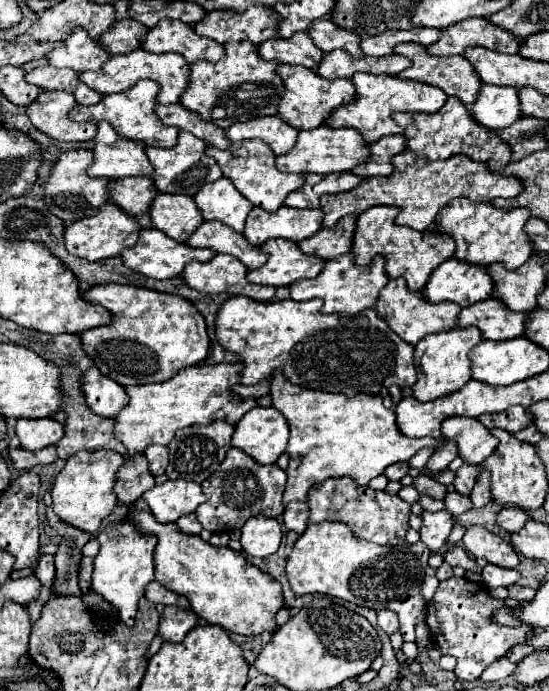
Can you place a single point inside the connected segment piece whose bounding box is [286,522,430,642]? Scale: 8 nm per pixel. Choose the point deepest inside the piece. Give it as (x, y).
(327, 558)

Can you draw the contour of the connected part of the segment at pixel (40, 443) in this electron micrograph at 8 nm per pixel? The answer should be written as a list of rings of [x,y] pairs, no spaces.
[[[20,418],[16,434],[24,450],[42,450],[58,444],[64,436],[64,426],[52,418]]]

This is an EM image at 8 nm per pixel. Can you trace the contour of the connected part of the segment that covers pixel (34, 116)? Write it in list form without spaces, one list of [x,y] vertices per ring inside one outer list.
[[[40,92],[38,98],[26,106],[26,116],[30,118],[34,128],[44,132],[52,140],[92,140],[96,124],[72,122],[68,118],[68,112],[74,106],[76,100],[68,92]]]

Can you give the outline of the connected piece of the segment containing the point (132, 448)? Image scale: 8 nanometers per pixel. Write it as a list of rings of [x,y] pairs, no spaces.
[[[202,364],[182,368],[174,378],[160,384],[126,386],[130,402],[114,418],[114,436],[126,446],[128,454],[140,454],[150,444],[170,444],[178,428],[190,424],[212,424],[214,420],[226,420],[236,424],[248,410],[256,406],[254,398],[242,398],[230,392],[230,386],[238,384],[242,364]]]

